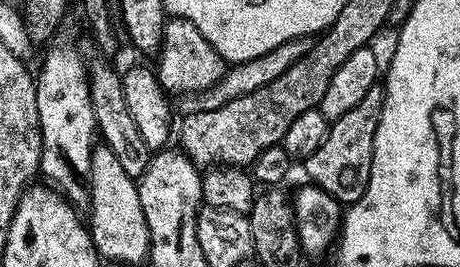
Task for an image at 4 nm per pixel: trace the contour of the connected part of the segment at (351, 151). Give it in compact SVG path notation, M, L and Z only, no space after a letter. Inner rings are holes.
M381 83L374 84L364 99L348 114L340 114L329 125L326 137L320 142L316 152L304 161L306 176L313 187L324 190L339 205L355 204L368 190L368 178L372 174L372 154L376 142L376 126L382 113L384 88Z

